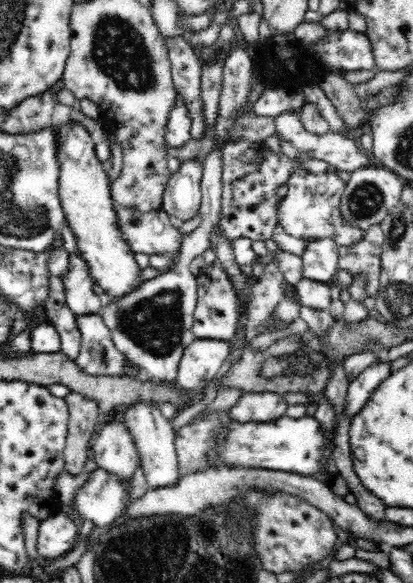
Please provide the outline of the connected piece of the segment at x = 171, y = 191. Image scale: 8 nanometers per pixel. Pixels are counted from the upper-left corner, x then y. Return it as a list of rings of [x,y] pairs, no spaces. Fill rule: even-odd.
[[[203,158],[190,159],[169,178],[162,197],[162,210],[169,219],[187,223],[200,213],[202,167]]]

